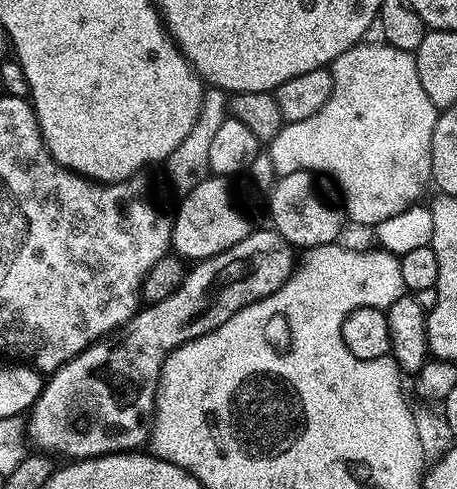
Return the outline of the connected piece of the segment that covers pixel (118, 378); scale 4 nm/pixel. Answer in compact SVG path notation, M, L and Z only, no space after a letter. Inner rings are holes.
M252 230L248 234L248 238L244 238L244 242L236 242L236 246L232 246L228 250L224 250L212 258L197 261L197 263L187 271L186 277L182 280L182 285L172 294L168 294L168 298L164 298L155 304L146 304L141 310L135 312L131 320L126 323L123 328L119 328L116 334L111 335L109 338L103 338L96 344L90 345L90 347L85 348L79 356L72 358L64 366L60 366L56 371L49 373L48 379L43 383L40 398L35 402L34 407L31 408L28 413L29 439L33 441L33 443L35 440L35 442L42 447L39 449L45 450L50 454L59 452L60 455L66 456L62 458L69 458L71 461L87 460L93 456L111 456L114 452L133 452L141 449L150 438L150 425L154 418L154 395L158 392L158 379L162 373L162 367L166 361L167 354L175 352L180 345L187 344L190 340L195 340L204 334L208 334L212 330L216 330L216 326L224 326L224 322L228 322L228 318L232 318L232 314L244 310L244 306L252 306L256 302L268 298L276 290L280 290L280 286L284 286L284 282L290 277L290 273L294 271L295 267L295 249L279 232L273 230L267 230L267 232Z

